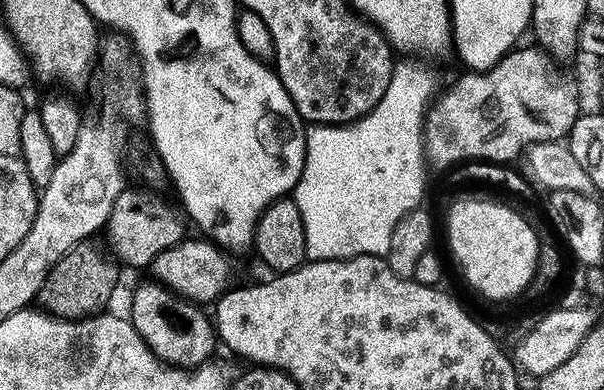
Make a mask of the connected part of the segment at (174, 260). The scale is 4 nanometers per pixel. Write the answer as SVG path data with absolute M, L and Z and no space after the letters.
M186 239L181 244L160 251L148 269L149 272L154 272L153 280L157 284L171 289L178 296L186 298L187 301L214 303L235 284L234 276L237 275L238 269L234 266L233 259L230 258L233 256L222 246L214 244L209 239L201 240Z

